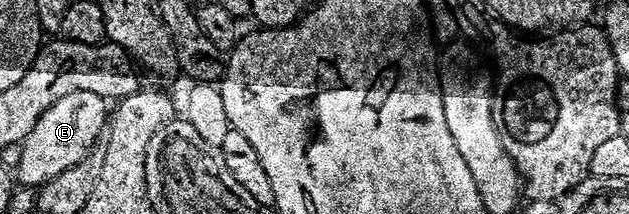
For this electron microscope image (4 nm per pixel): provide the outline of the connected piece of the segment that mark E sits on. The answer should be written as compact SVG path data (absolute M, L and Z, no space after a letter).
M76 91L72 95L64 95L32 127L32 131L22 142L20 161L16 166L16 177L19 182L33 187L41 187L51 181L60 171L68 171L86 152L94 146L94 142L103 136L108 125L108 102L100 95L92 95L92 91Z

